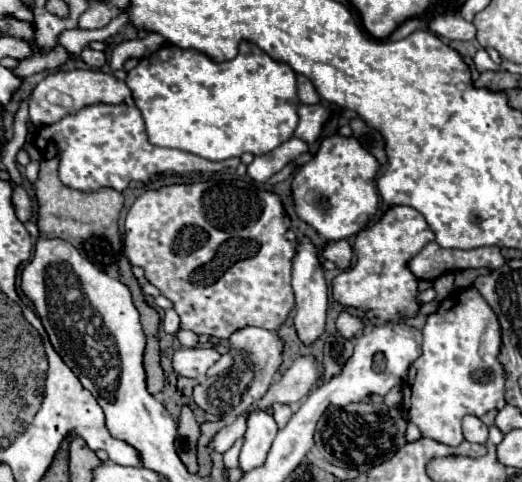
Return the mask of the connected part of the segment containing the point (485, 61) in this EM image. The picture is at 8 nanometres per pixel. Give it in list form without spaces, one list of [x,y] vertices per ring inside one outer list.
[[[480,48],[480,50],[476,52],[474,64],[476,64],[476,68],[478,68],[480,72],[484,72],[484,70],[498,70],[498,68],[500,68],[498,64],[494,64],[494,62],[490,60],[490,56],[488,56],[488,52],[486,52],[484,48]]]

